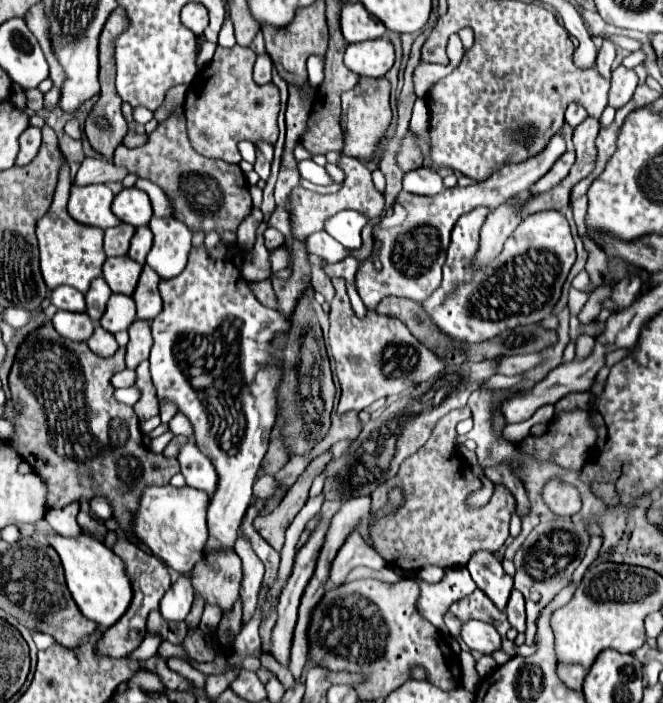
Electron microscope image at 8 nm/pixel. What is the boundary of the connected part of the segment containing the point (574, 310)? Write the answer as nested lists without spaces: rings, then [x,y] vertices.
[[[570,288],[570,298],[568,298],[570,314],[572,314],[572,316],[578,316],[578,312],[582,310],[582,306],[586,304],[586,300],[588,300],[588,294],[586,294],[586,292],[576,290],[576,288]]]

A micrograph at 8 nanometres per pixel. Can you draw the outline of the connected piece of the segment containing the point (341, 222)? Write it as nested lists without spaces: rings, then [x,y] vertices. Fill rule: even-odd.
[[[344,210],[344,212],[330,216],[324,222],[324,230],[346,248],[360,248],[362,246],[360,232],[366,224],[368,224],[368,218],[364,218],[362,214]]]

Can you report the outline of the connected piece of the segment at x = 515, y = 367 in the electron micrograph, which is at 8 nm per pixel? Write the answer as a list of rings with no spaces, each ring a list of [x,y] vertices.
[[[526,354],[526,356],[508,356],[508,358],[500,358],[496,372],[504,374],[504,376],[516,376],[522,374],[530,368],[534,368],[536,364],[540,364],[540,354]]]

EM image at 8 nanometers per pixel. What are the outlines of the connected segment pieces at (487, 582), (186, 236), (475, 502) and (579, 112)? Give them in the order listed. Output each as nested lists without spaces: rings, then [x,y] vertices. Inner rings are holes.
[[[482,550],[482,552],[472,554],[466,568],[470,570],[470,576],[476,582],[476,586],[484,594],[488,594],[488,598],[494,602],[494,606],[498,610],[504,610],[514,580],[512,580],[512,576],[508,576],[502,570],[500,560],[494,554],[488,554]]]
[[[154,216],[148,226],[154,232],[154,246],[148,252],[146,264],[150,264],[160,278],[178,276],[188,262],[188,252],[192,248],[192,232],[184,222],[176,220],[174,216]]]
[[[472,466],[471,470],[483,483],[483,486],[480,488],[480,490],[472,492],[472,494],[466,498],[466,508],[470,508],[470,510],[476,510],[476,508],[482,508],[484,504],[488,504],[488,500],[490,500],[492,492],[494,492],[494,484],[492,484],[492,482],[486,478],[481,467]]]
[[[570,104],[568,110],[566,110],[566,122],[568,122],[572,128],[578,126],[586,116],[588,116],[588,112],[586,112],[580,104]]]

